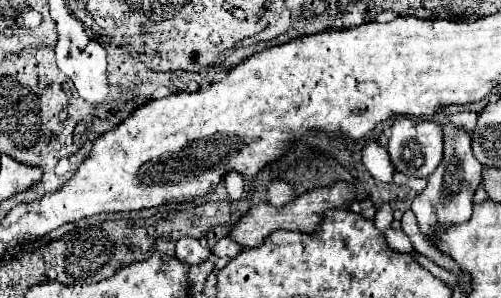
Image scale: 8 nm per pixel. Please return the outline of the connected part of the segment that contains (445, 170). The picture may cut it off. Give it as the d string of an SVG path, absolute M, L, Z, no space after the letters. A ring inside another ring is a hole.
M445 124L443 134L445 134L445 156L443 156L439 168L427 178L427 188L421 194L417 194L411 204L411 210L417 216L419 230L431 246L435 246L433 232L437 232L437 234L445 232L447 228L451 228L455 224L463 224L471 218L473 194L475 194L477 186L481 184L481 170L483 170L483 166L473 156L471 136L467 132L461 132L455 126Z

